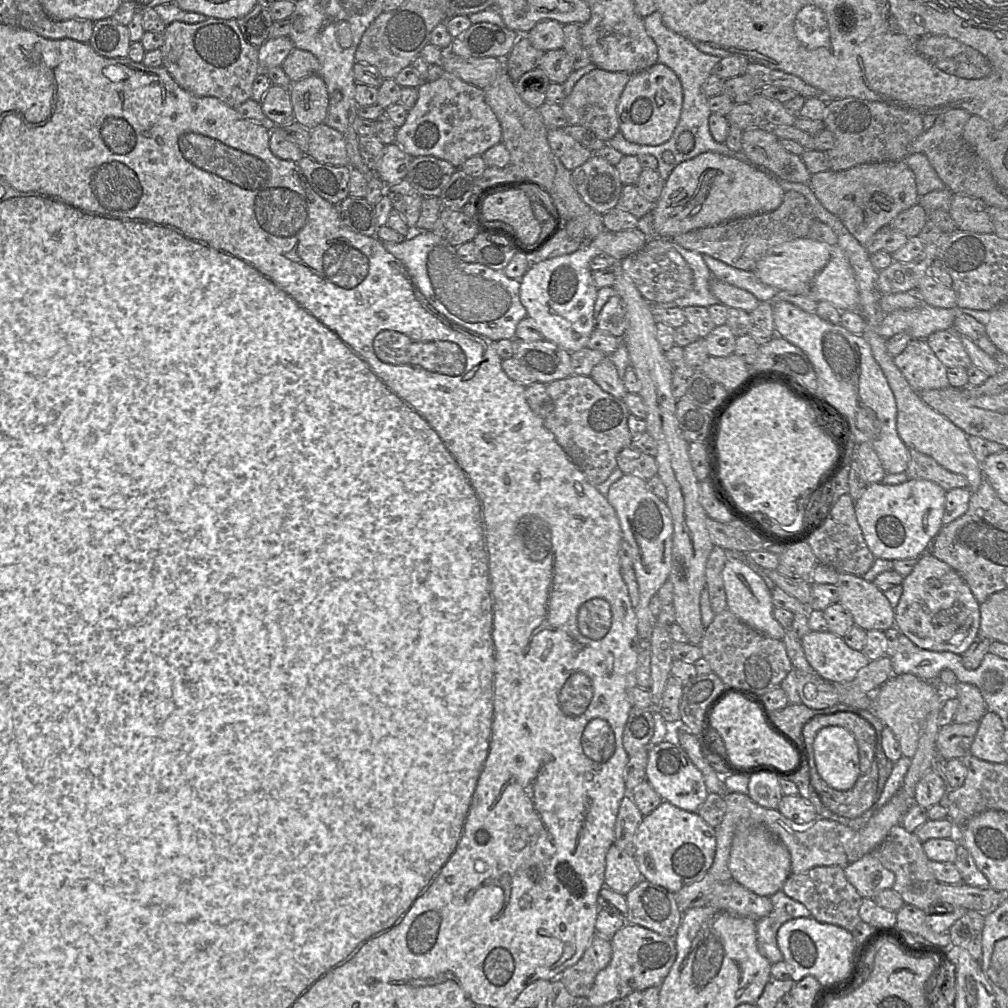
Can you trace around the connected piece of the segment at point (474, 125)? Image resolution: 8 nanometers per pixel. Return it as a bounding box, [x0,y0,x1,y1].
[395,71,501,168]

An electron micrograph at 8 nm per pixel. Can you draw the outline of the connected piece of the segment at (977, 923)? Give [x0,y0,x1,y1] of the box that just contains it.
[948,910,985,961]

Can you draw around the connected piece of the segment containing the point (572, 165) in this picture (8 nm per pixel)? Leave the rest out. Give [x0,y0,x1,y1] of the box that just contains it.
[547,129,593,171]

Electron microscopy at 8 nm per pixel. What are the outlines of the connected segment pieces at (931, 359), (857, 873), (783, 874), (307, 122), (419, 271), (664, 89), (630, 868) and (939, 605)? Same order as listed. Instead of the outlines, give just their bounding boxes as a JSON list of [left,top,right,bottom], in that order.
[[893,339,950,393],[844,853,895,898],[728,820,791,897],[289,75,329,129],[383,228,527,342],[617,63,683,146],[604,845,643,896],[894,552,980,655]]

